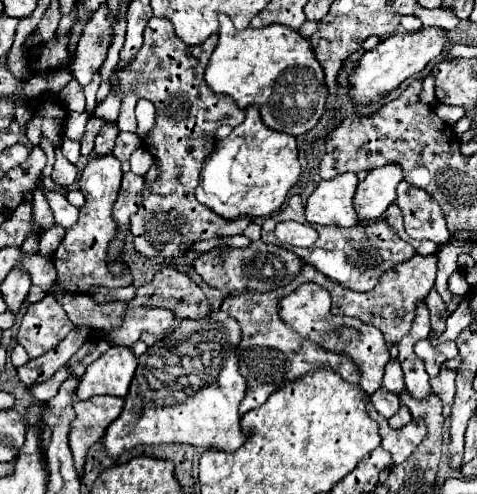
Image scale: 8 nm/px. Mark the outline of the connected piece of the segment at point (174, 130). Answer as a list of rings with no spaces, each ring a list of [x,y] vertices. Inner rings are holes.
[[[153,16],[147,22],[143,38],[143,46],[135,56],[137,60],[133,60],[117,74],[119,92],[111,92],[103,102],[99,102],[95,114],[99,118],[113,120],[113,116],[119,114],[125,94],[129,94],[131,90],[139,98],[147,98],[155,104],[155,128],[147,134],[143,144],[149,154],[155,156],[161,164],[159,180],[143,188],[141,210],[131,216],[131,234],[137,252],[145,252],[145,256],[149,258],[173,258],[187,252],[193,242],[209,240],[215,236],[243,234],[243,230],[251,224],[249,216],[227,220],[199,204],[195,198],[201,164],[205,156],[215,148],[215,130],[221,124],[241,124],[245,112],[229,96],[215,94],[203,78],[209,56],[217,46],[217,34],[211,34],[199,46],[187,46],[177,38],[169,20]],[[137,72],[143,72],[143,82],[135,82]]]

